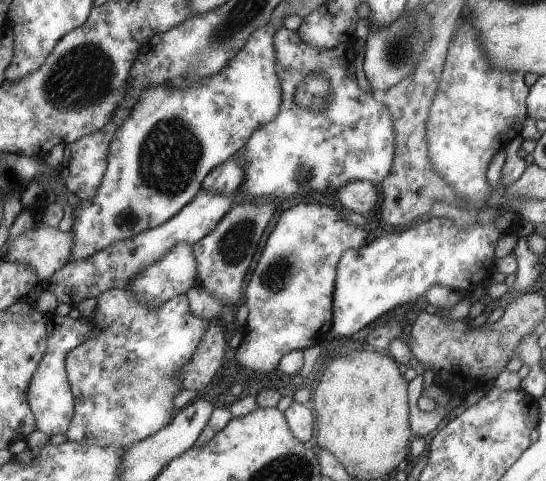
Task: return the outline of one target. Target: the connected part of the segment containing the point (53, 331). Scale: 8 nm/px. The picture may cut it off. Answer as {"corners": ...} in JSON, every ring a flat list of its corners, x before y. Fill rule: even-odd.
{"corners":[[50,316,50,342,47,354,32,375,28,385,28,406,36,421,35,430,44,432,48,436,62,435,66,433,68,423,74,418,77,401,74,390,70,385,70,377,67,375,67,357,80,343,90,339,94,335,94,325,90,320,83,318,71,319,69,316]]}

